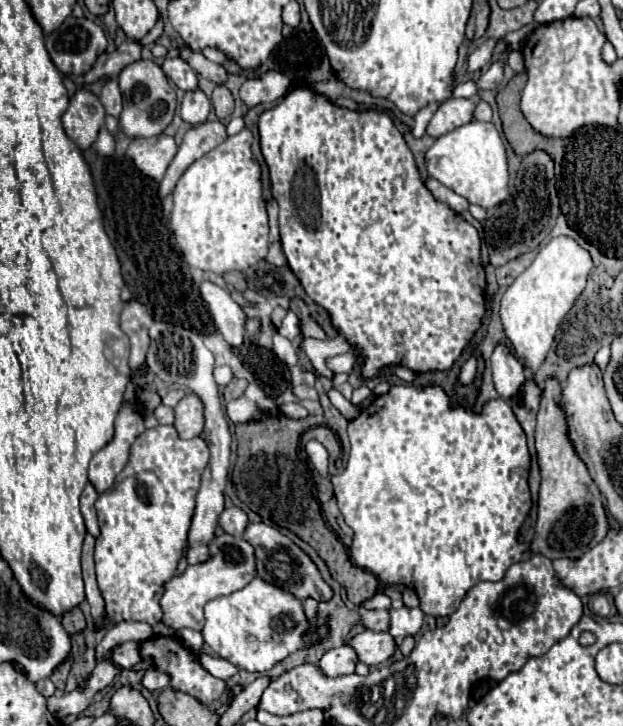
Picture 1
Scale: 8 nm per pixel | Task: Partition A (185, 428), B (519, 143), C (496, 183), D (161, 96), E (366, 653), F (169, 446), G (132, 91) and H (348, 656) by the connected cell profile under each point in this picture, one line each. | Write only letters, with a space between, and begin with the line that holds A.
A
B
C
D G
E
F
H

